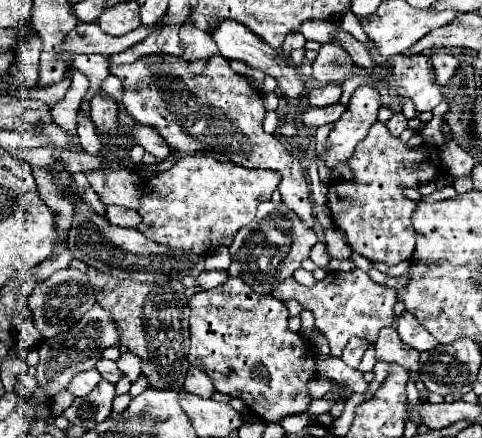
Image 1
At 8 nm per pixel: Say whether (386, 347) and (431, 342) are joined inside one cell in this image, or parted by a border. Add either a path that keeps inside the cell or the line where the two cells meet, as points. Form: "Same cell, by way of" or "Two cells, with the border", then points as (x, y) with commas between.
Two cells, with the border (395, 325), (399, 337), (401, 338), (401, 341), (409, 345), (409, 347), (412, 347), (413, 349), (416, 349), (418, 352), (420, 352)

